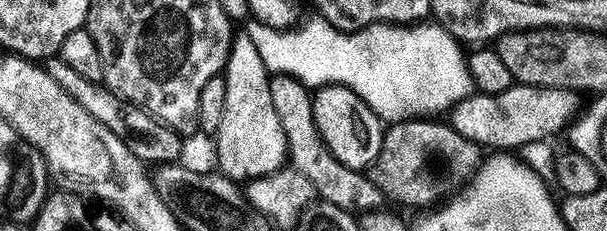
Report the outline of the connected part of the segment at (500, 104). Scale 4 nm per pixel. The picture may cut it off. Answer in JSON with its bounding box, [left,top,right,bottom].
[451,84,577,152]

